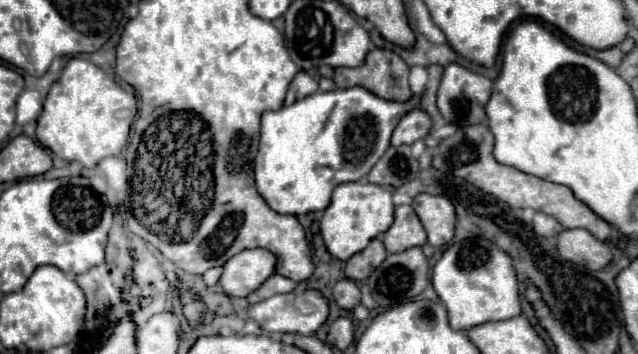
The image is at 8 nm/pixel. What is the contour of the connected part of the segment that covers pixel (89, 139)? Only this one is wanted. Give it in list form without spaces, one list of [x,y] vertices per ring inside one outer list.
[[[70,58],[44,100],[44,112],[36,126],[36,138],[56,156],[94,168],[102,158],[120,154],[128,140],[128,130],[134,116],[134,94],[120,88],[116,80],[96,64],[84,58]]]

